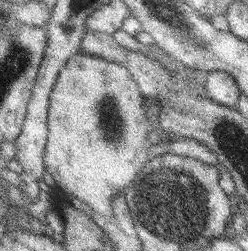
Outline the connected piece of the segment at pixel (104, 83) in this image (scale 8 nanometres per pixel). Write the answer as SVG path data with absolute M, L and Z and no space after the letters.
M80 53L74 56L68 64L62 68L61 75L57 79L57 84L53 89L50 96L50 109L49 109L49 140L45 151L45 164L46 171L50 173L56 181L55 188L60 188L63 192L68 191L75 195L80 201L87 204L92 210L96 210L107 218L111 218L114 215L112 209L112 202L117 193L128 189L130 183L136 179L137 175L142 171L142 168L150 161L149 151L153 147L152 142L148 142L148 133L152 130L152 125L149 122L149 118L145 114L145 96L141 93L141 89L137 84L137 81L133 78L133 74L126 69L125 66L118 64L117 62L111 62L105 58L98 56L91 56L88 54Z

